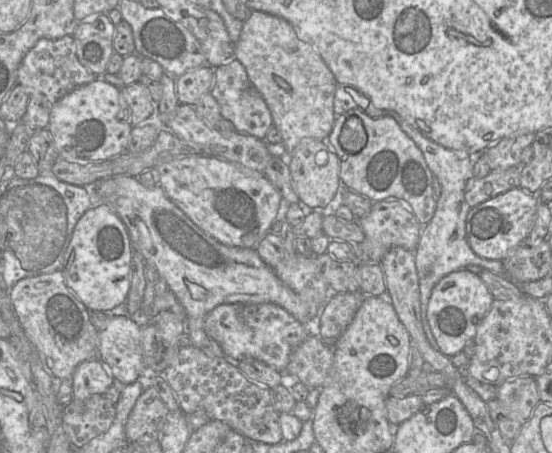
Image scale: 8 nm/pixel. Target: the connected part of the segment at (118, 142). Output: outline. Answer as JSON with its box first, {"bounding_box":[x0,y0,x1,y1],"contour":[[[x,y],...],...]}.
{"bounding_box":[47,79,132,162],"contour":[[[100,79],[74,88],[52,104],[47,126],[59,158],[74,162],[101,161],[125,152],[132,128],[130,109],[120,95],[120,88]]]}

